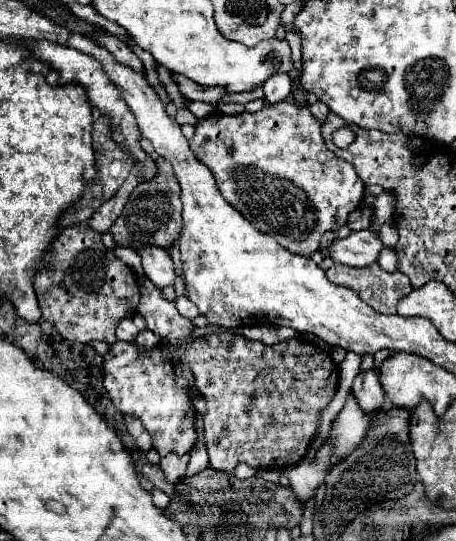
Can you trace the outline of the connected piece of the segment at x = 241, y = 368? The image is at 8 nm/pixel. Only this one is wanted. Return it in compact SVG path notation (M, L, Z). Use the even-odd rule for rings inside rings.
M138 277L138 285L138 313L146 319L146 327L162 337L160 347L168 359L176 353L180 365L192 369L196 387L208 403L204 431L210 467L232 475L238 463L278 471L298 465L316 435L320 411L336 393L336 363L330 355L300 339L264 345L228 331L190 339L192 321L182 317L146 277Z

